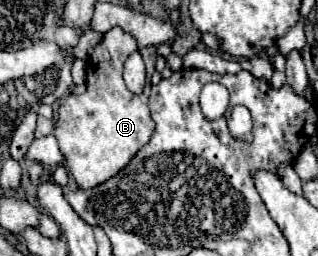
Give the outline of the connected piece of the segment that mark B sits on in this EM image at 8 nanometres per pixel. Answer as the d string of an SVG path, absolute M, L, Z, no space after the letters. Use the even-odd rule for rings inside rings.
M113 28L103 36L103 42L95 48L87 62L87 92L81 96L67 96L59 106L59 120L55 122L55 138L65 154L67 170L79 184L79 188L95 188L113 178L133 156L151 140L155 124L151 120L147 98L151 92L149 78L155 72L155 46L141 50L146 68L146 84L143 94L131 94L123 80L123 62L137 50L137 42L121 28Z

